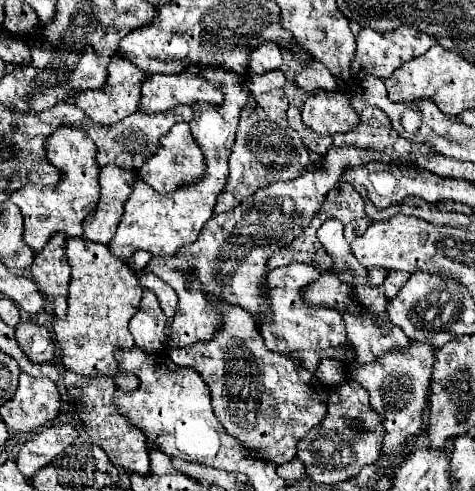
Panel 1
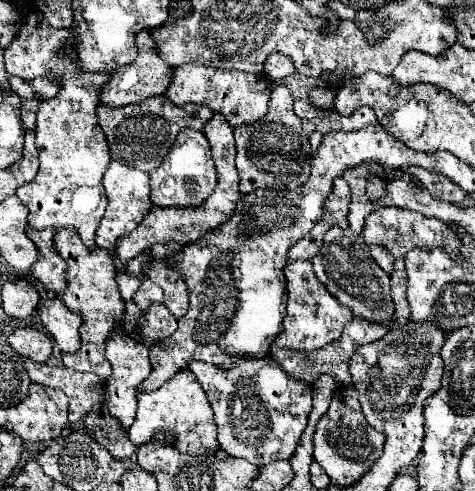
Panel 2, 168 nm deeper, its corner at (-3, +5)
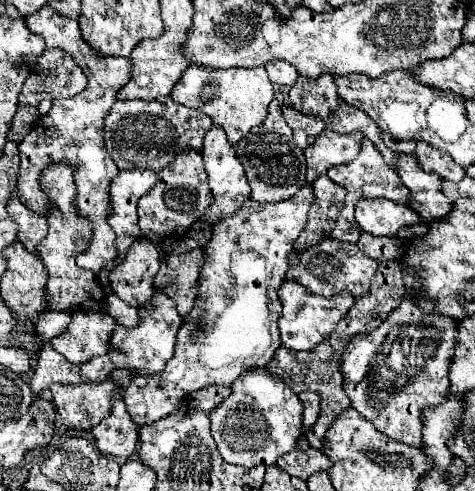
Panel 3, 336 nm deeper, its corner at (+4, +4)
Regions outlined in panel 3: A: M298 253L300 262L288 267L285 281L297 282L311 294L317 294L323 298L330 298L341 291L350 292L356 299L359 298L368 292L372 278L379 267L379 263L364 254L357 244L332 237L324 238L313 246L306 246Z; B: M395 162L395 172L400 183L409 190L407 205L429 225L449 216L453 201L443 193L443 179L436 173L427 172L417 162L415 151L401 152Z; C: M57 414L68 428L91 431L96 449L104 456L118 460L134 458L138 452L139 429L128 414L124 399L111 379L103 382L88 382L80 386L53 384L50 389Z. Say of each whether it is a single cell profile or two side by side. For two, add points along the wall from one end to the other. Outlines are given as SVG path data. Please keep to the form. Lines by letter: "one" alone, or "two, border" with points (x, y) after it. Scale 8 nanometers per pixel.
A: one
B: one
C: two, border (117, 389), (112, 394), (110, 412), (90, 430)

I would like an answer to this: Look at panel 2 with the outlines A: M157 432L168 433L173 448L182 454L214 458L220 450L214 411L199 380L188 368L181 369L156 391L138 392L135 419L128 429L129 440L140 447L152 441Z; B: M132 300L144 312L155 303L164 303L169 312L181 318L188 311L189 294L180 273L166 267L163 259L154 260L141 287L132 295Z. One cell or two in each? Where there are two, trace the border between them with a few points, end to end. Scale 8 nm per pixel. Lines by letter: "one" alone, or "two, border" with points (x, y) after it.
A: one
B: two, border (148, 279), (152, 280), (160, 288), (163, 293), (163, 301)

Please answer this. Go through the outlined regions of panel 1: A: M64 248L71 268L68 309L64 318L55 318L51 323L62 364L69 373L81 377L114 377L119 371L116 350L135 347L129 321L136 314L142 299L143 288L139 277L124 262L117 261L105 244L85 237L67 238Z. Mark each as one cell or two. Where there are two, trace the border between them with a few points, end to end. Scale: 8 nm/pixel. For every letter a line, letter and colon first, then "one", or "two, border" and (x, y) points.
A: one

